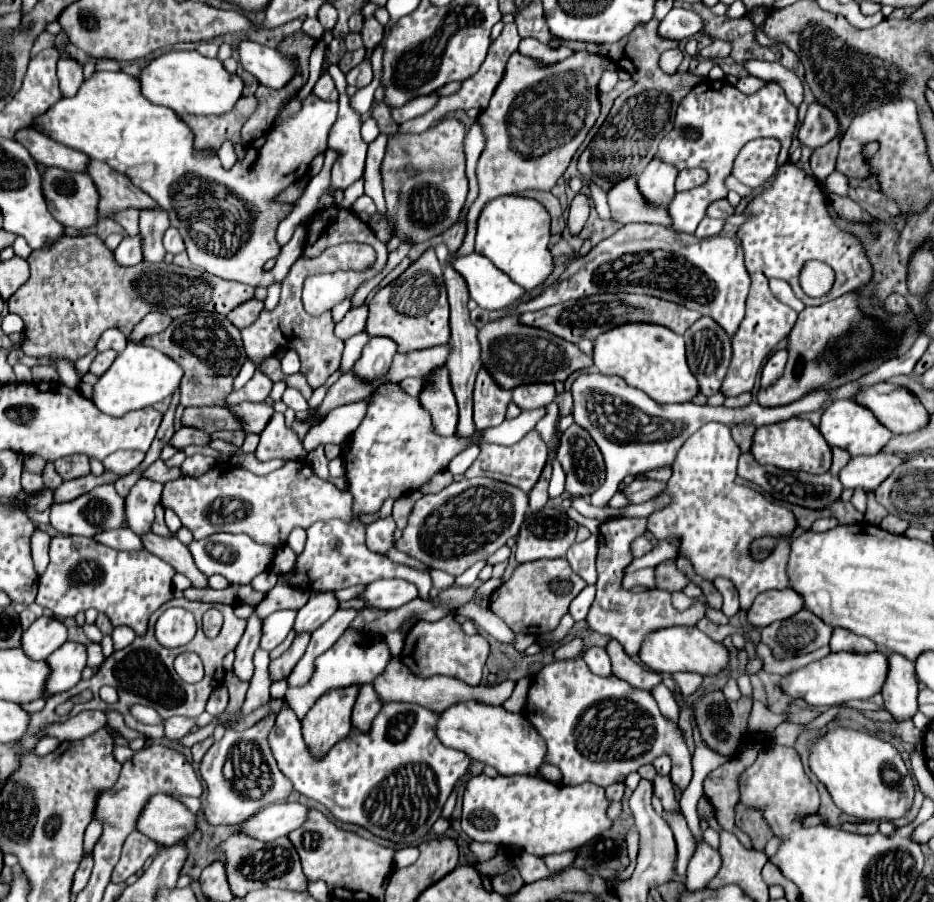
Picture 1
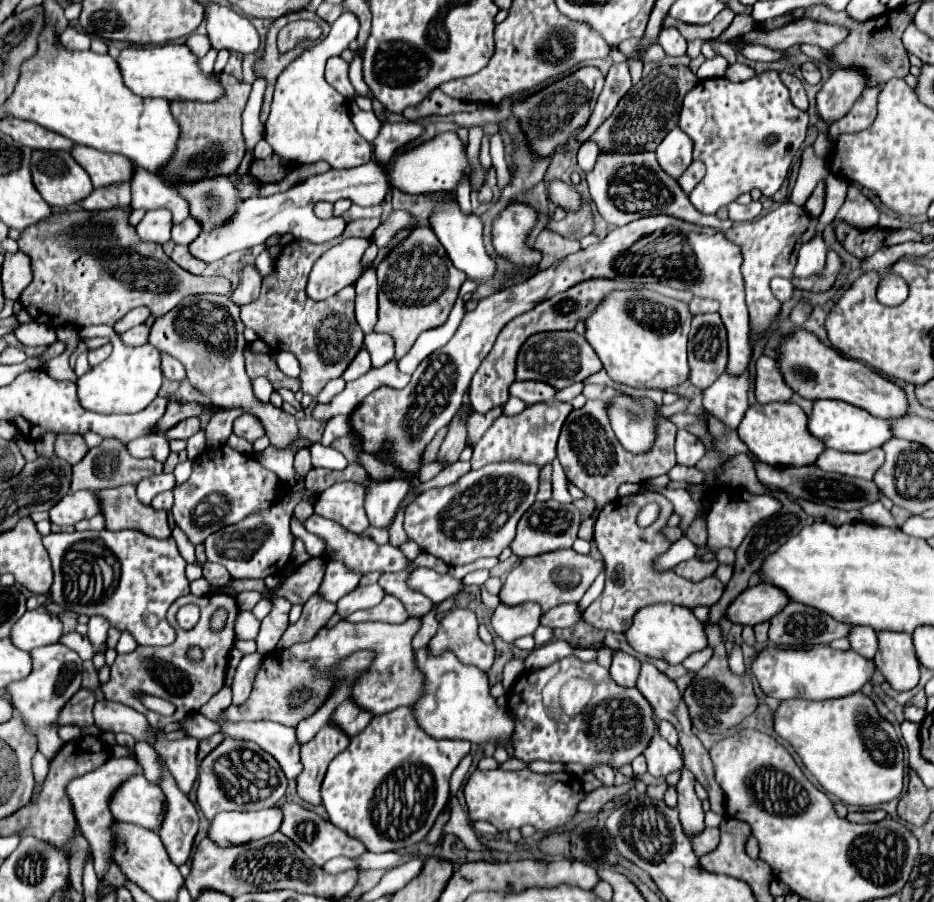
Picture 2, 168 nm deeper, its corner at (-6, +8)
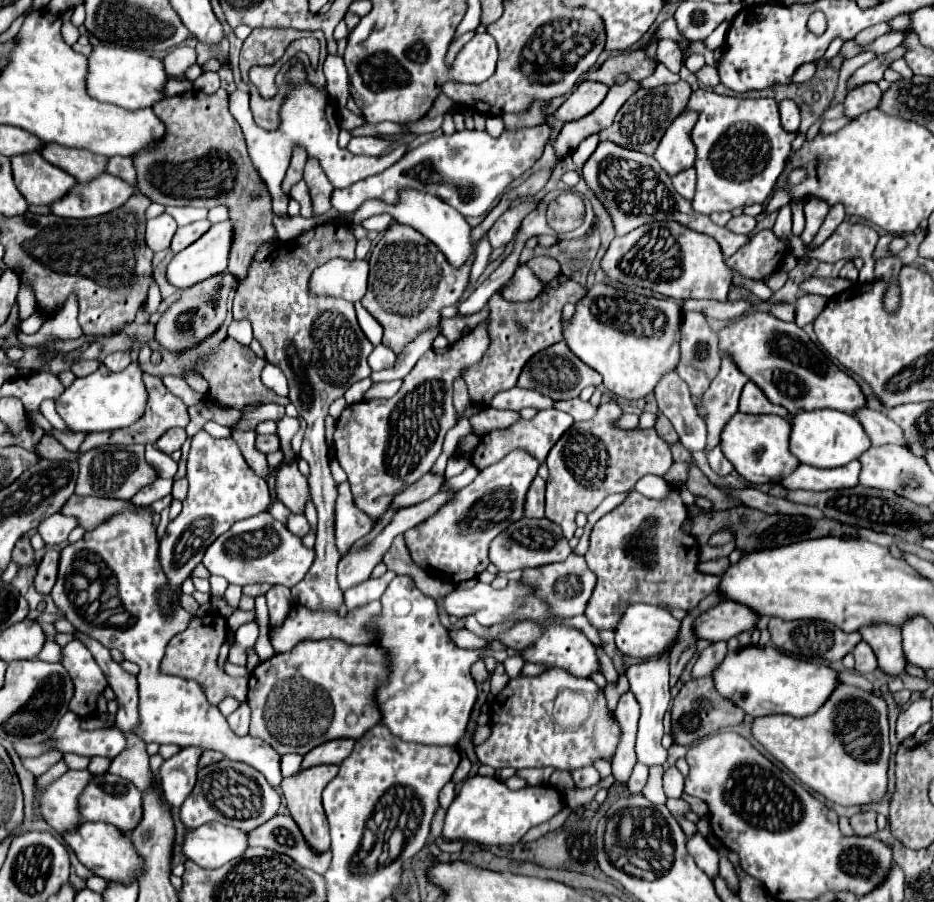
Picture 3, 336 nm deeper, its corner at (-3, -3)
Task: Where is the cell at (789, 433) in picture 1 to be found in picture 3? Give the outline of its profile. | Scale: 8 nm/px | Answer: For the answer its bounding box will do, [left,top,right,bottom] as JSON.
[721,412,799,484]

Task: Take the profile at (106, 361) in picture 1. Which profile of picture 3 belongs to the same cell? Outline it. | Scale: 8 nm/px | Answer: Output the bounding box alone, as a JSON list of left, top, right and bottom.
[71,360,101,376]

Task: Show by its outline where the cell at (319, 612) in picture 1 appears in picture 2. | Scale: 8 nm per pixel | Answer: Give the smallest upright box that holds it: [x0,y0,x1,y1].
[318,561,362,603]

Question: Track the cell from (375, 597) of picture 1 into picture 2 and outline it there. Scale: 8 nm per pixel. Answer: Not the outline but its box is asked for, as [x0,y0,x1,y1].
[408,569,464,605]

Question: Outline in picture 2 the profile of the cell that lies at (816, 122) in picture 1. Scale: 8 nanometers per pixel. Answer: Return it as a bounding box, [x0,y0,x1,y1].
[816,67,868,123]

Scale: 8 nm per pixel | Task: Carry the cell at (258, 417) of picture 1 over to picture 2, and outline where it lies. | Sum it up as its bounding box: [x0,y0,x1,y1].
[148,295,298,447]

